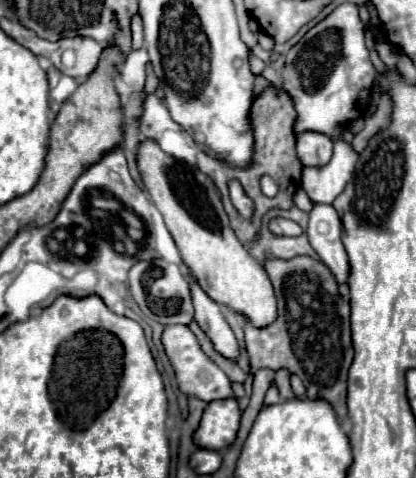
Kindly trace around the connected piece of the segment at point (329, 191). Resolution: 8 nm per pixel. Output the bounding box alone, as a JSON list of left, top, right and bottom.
[301,142,359,204]

